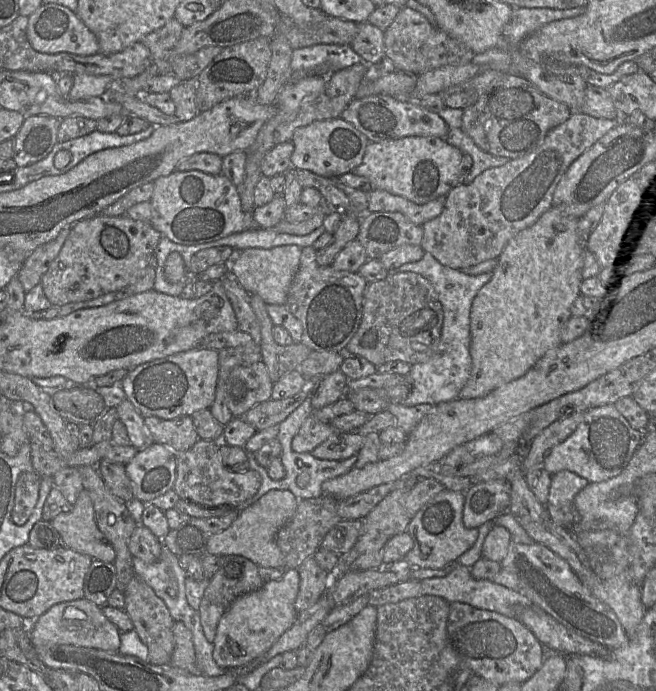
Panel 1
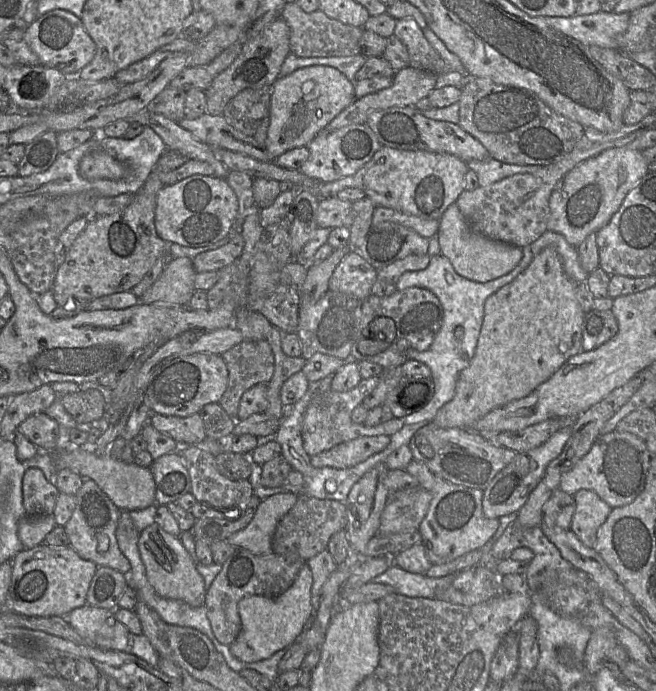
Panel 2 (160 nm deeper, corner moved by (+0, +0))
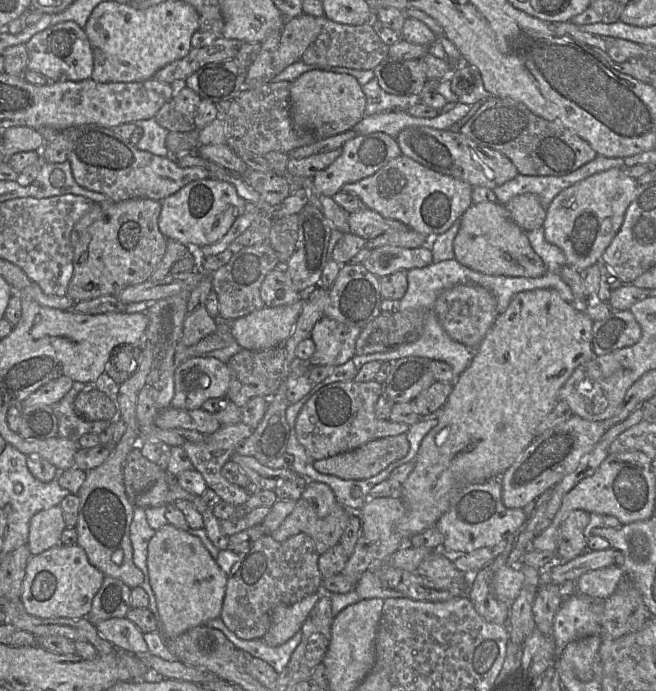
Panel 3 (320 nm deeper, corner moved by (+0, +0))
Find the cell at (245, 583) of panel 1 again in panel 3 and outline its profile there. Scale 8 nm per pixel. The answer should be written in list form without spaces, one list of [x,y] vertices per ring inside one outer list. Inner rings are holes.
[[[299,533],[283,542],[277,542],[272,535],[263,535],[246,553],[239,556],[239,561],[228,575],[220,619],[240,639],[262,639],[270,627],[276,607],[292,605],[306,596],[322,592],[323,578],[318,568],[320,555],[307,534]]]

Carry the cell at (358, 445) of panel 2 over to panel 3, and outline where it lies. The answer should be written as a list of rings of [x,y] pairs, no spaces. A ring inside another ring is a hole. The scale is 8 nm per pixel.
[[[406,433],[388,436],[335,456],[314,461],[314,468],[322,474],[344,480],[365,480],[405,457],[410,444]]]

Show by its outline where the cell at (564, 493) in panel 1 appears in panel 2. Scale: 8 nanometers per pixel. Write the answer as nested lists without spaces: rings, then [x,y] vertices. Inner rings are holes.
[[[581,489],[573,497],[576,509],[570,529],[585,546],[594,548],[597,530],[606,521],[612,508],[591,490]]]

